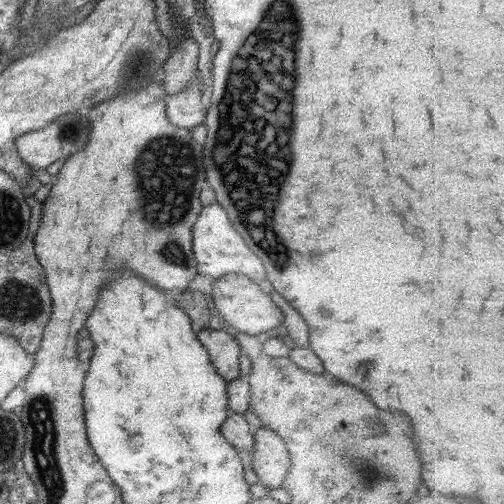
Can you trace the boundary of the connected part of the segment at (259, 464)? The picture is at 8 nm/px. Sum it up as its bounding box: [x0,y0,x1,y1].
[245,427,292,488]

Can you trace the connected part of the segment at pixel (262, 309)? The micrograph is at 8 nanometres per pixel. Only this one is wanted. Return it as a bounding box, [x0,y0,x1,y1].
[211,273,284,337]

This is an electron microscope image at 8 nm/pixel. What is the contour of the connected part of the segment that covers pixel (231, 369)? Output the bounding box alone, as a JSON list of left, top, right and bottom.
[197,328,242,381]

